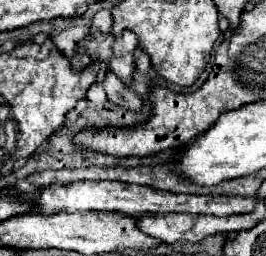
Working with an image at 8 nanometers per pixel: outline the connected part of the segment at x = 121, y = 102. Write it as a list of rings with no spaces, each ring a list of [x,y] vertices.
[[[107,74],[105,80],[103,80],[103,88],[107,92],[107,98],[109,102],[125,108],[125,110],[131,110],[131,112],[139,112],[143,108],[143,100],[141,96],[131,90],[131,88],[125,88],[123,82],[115,76],[115,74]]]

